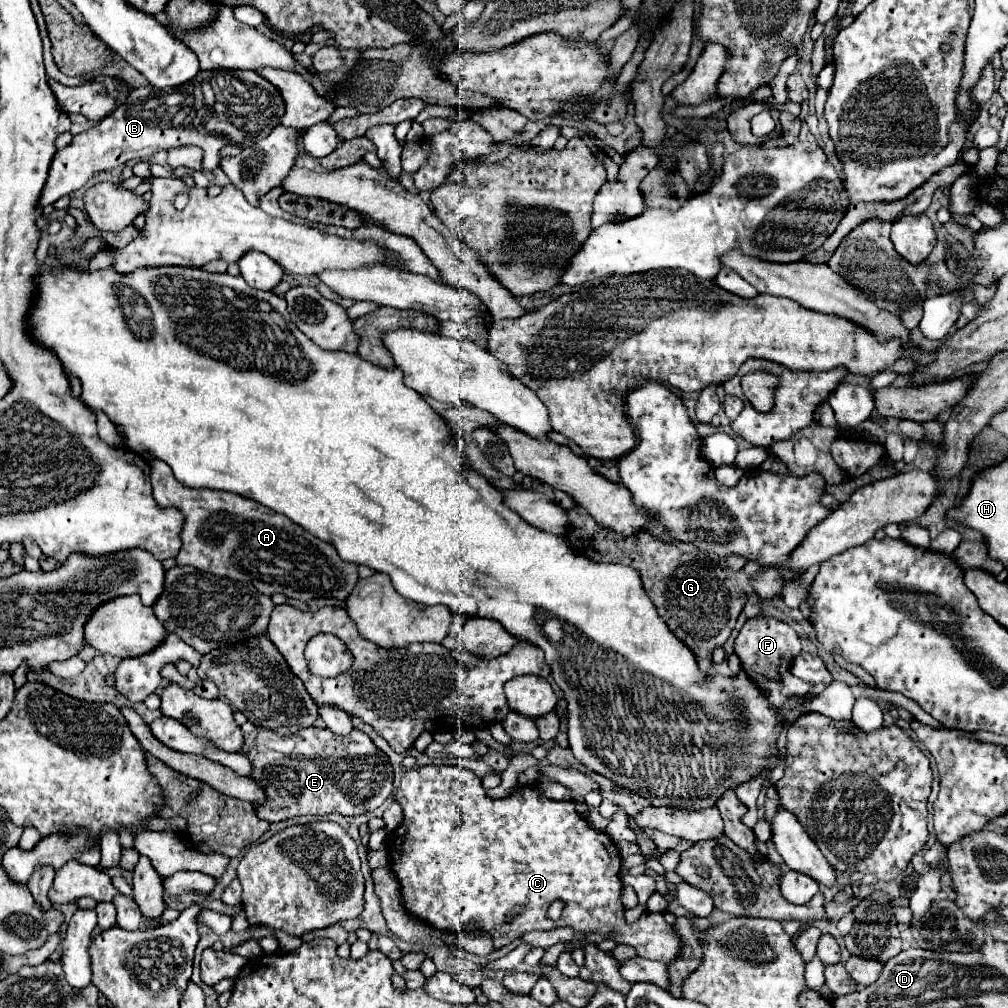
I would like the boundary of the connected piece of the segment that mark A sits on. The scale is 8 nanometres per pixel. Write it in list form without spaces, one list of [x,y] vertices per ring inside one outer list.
[[[152,460],[150,478],[156,504],[160,508],[176,508],[184,516],[180,532],[182,550],[176,556],[178,564],[190,564],[216,576],[252,584],[258,592],[268,596],[280,592],[304,602],[312,598],[346,600],[354,590],[358,566],[340,560],[330,544],[308,534],[290,518],[234,492],[188,488],[180,484],[170,466],[160,460]]]

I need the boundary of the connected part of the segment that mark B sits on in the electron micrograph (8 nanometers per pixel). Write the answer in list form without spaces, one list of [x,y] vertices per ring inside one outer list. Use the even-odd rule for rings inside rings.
[[[152,86],[136,88],[128,94],[126,102],[122,106],[118,106],[110,116],[106,116],[96,128],[76,134],[68,148],[62,148],[54,154],[54,160],[50,164],[48,182],[40,196],[40,204],[44,204],[44,206],[54,204],[64,194],[70,194],[70,192],[82,188],[96,172],[112,170],[116,166],[126,164],[128,160],[140,160],[140,158],[152,156],[158,150],[170,150],[170,148],[180,148],[180,146],[198,146],[204,150],[202,168],[216,170],[220,164],[222,148],[212,148],[212,138],[220,138],[222,146],[230,144],[230,138],[226,134],[200,132],[192,126],[166,128],[166,126],[162,126],[162,120],[160,120],[160,104],[162,104],[162,90],[156,90]]]

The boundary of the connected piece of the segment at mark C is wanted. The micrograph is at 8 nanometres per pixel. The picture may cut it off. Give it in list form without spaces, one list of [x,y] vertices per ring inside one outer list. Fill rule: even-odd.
[[[430,764],[430,766],[418,766],[414,770],[408,770],[404,776],[402,776],[402,782],[398,786],[398,792],[396,792],[396,802],[402,806],[404,810],[404,822],[402,826],[398,828],[398,832],[394,830],[394,840],[398,844],[388,844],[388,852],[390,852],[390,866],[400,882],[400,892],[402,892],[402,900],[404,900],[404,906],[406,910],[412,914],[412,916],[418,916],[426,922],[430,922],[434,928],[438,930],[454,930],[454,932],[472,932],[472,930],[486,930],[492,934],[494,938],[494,948],[502,948],[506,946],[508,942],[512,942],[514,938],[522,936],[524,932],[530,932],[530,930],[552,930],[552,928],[560,928],[560,926],[570,926],[578,932],[598,932],[598,934],[614,934],[614,940],[618,944],[630,944],[638,950],[638,956],[642,958],[648,958],[648,960],[658,960],[658,962],[672,962],[678,954],[680,954],[680,938],[676,936],[674,928],[670,924],[666,924],[664,916],[662,914],[648,914],[648,916],[641,916],[633,923],[628,923],[624,920],[624,906],[620,902],[620,890],[622,890],[622,880],[620,880],[620,866],[622,866],[622,858],[616,850],[616,844],[606,838],[604,832],[600,830],[594,830],[578,812],[576,812],[576,804],[572,800],[548,800],[540,790],[534,790],[534,792],[524,792],[524,794],[510,794],[506,798],[490,798],[486,794],[486,790],[482,788],[482,780],[472,772],[472,770],[466,770],[466,768],[460,768],[460,766],[436,766],[436,764]],[[560,898],[564,900],[564,910],[562,910],[562,916],[558,918],[558,922],[550,920],[548,918],[548,908],[550,904]],[[514,908],[522,908],[520,914],[516,914],[512,918],[512,922],[506,920],[508,912],[514,910]]]

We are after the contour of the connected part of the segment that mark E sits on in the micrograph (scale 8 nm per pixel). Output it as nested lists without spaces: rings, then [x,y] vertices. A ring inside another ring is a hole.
[[[316,726],[302,728],[292,736],[280,736],[262,728],[258,730],[256,746],[248,750],[246,756],[254,764],[252,776],[266,788],[266,816],[260,818],[268,822],[280,822],[302,814],[326,816],[330,812],[360,816],[368,810],[376,810],[392,792],[394,772],[388,756],[358,728],[352,728],[346,736]]]

